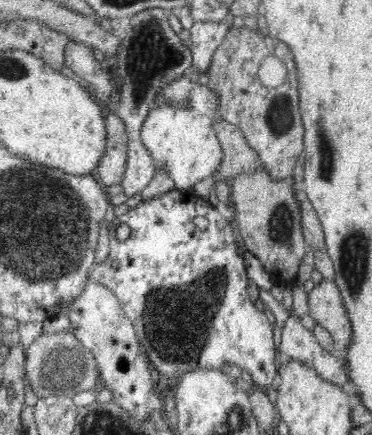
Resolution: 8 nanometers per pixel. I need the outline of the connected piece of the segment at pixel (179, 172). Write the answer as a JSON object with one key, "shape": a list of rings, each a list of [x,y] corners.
{"shape":[[[196,83],[189,95],[190,108],[173,107],[173,105],[159,105],[151,108],[146,121],[142,125],[140,136],[144,146],[150,150],[156,171],[163,169],[174,181],[175,189],[188,190],[191,185],[202,181],[220,169],[223,151],[217,130],[213,124],[222,119],[219,114],[218,94],[208,85]]]}

